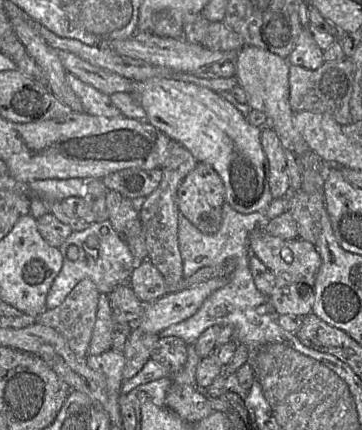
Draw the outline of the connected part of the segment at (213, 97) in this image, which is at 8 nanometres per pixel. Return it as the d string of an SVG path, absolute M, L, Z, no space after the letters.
M151 78L136 83L136 93L145 111L145 120L172 141L180 143L198 162L212 166L225 188L225 202L242 214L263 212L273 202L266 179L266 156L261 145L262 128L251 125L245 115L219 93L193 83L165 78Z

